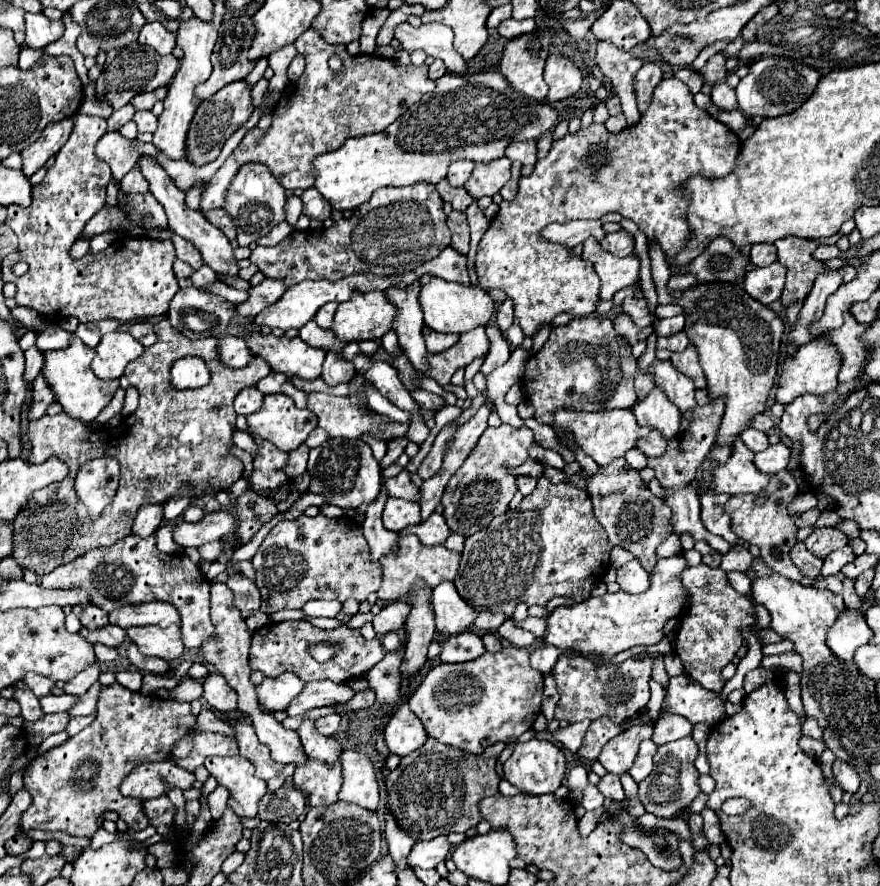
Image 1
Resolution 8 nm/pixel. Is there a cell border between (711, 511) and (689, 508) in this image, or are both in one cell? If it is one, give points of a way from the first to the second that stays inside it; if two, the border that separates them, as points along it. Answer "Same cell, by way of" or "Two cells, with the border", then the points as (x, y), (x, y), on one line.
Two cells, with the border (699, 496), (701, 520), (704, 527), (710, 533), (722, 537), (722, 539), (725, 539), (733, 546)

